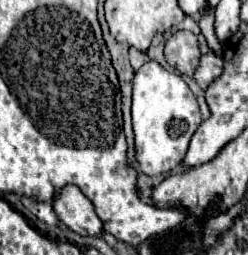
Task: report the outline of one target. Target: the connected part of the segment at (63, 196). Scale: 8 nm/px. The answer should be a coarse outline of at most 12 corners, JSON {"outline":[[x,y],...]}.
{"outline":[[78,186],[52,200],[54,214],[82,236],[100,236],[102,220]]}

